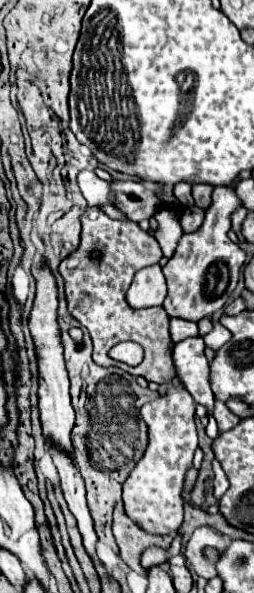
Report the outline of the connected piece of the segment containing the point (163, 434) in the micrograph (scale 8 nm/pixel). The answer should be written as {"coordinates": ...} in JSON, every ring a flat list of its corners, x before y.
{"coordinates":[[167,387,167,393,157,401,145,403,141,419,149,425,149,447,129,479,123,485,123,503,127,517,145,533,151,535,175,535,183,523,185,509,185,477,193,465,193,453,197,449,195,431,195,401,183,387]]}

